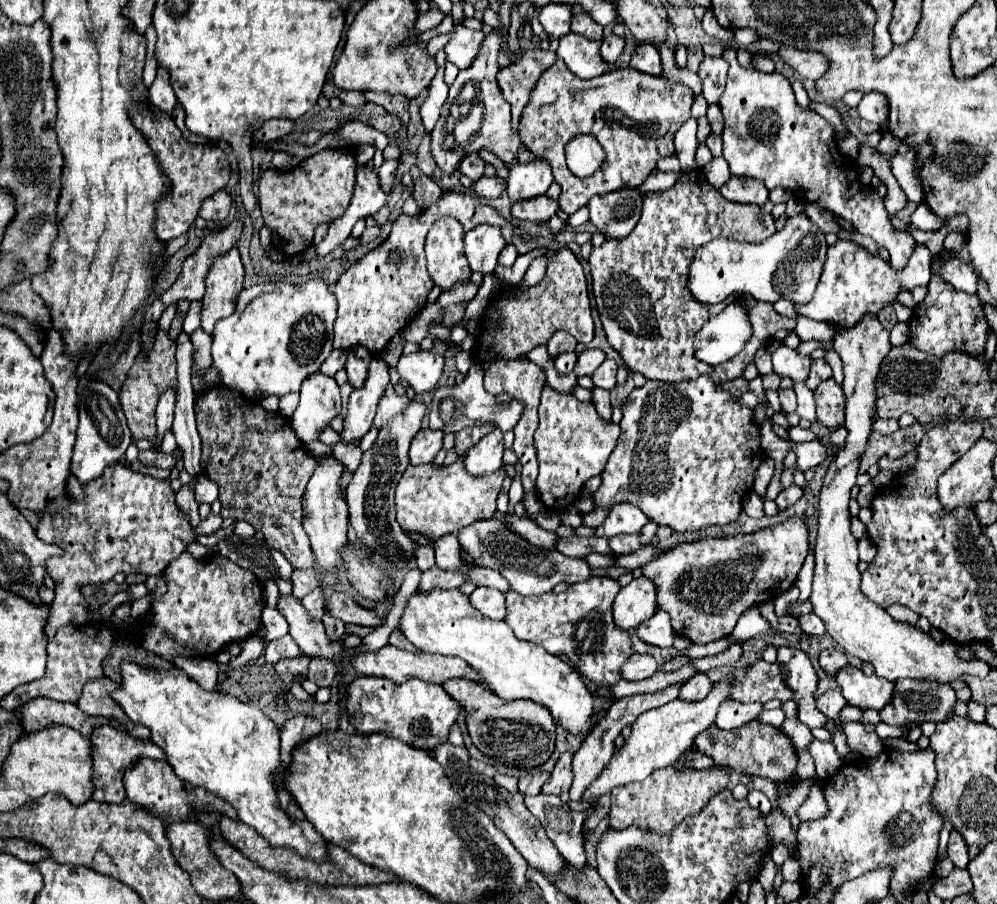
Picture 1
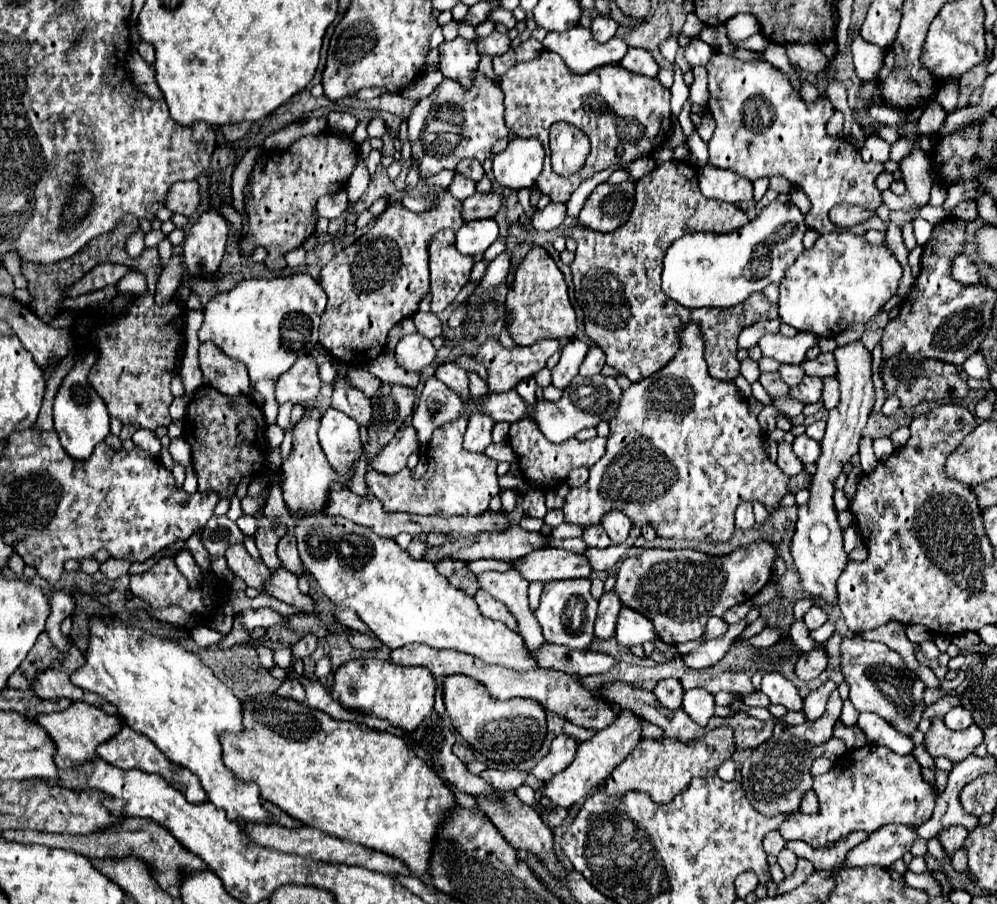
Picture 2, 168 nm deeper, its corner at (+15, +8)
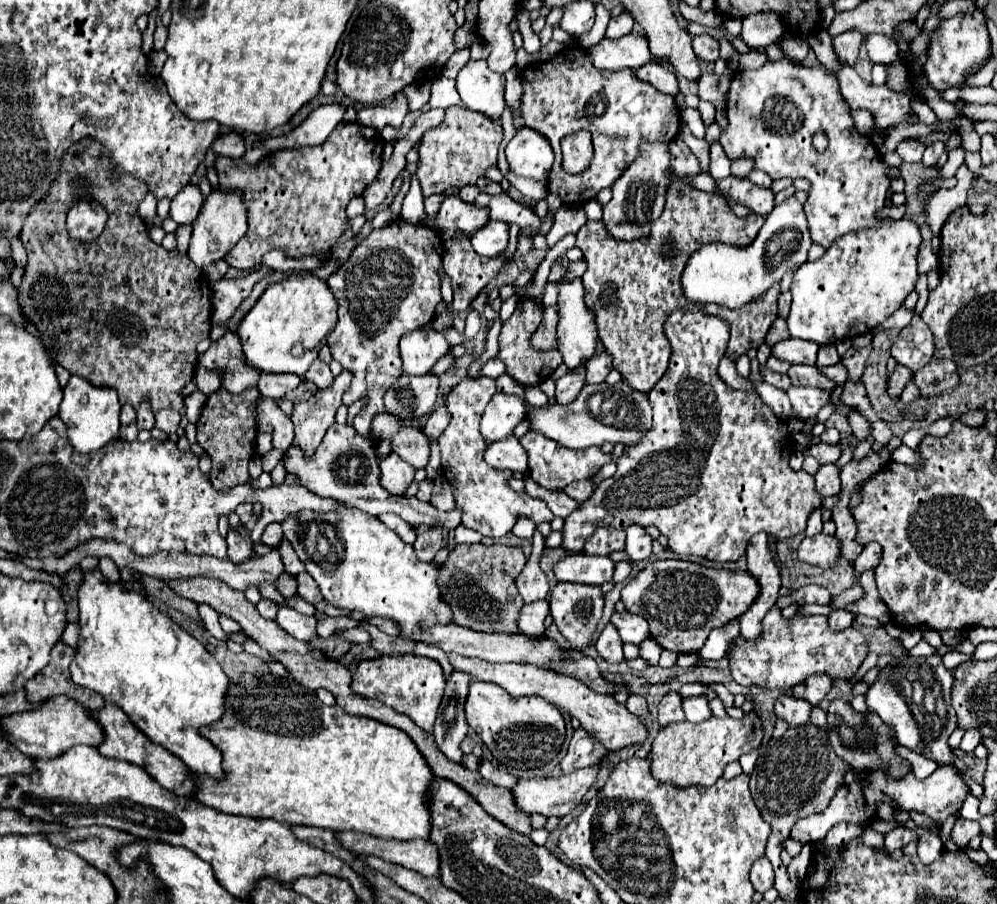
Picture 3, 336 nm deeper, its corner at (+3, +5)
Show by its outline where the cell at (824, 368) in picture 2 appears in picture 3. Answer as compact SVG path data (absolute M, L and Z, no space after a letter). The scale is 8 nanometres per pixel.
M848 349L846 355L842 357L842 365L848 369L848 379L850 381L860 381L862 371L864 371L864 363L870 355L870 349Z

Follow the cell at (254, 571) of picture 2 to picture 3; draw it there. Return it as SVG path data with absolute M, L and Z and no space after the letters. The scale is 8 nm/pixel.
M230 529L228 535L226 535L226 541L228 541L228 559L232 563L244 563L248 561L250 557L254 557L254 543L250 539L250 533L244 529L244 531L236 531L236 529Z

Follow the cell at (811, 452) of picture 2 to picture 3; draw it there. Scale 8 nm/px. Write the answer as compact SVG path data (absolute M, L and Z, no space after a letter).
M828 443L812 445L812 447L808 449L808 453L810 453L820 465L836 463L836 461L840 459L840 447L838 447L838 445L828 445Z

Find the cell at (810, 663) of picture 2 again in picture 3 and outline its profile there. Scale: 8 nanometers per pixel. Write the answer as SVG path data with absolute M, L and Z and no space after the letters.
M818 673L818 675L812 675L806 681L798 683L792 689L792 695L798 697L798 699L806 699L812 705L818 705L826 697L830 687L832 687L832 677L824 675L824 673Z

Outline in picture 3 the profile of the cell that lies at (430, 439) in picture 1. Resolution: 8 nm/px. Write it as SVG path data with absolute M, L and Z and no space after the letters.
M390 453L386 459L380 461L380 483L392 495L404 495L406 487L414 481L414 467L400 459L396 453Z

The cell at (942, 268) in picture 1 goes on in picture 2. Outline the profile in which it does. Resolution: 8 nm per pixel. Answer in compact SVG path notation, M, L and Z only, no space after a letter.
M964 254L954 258L954 262L952 262L952 276L954 276L954 280L958 280L962 284L978 284L980 282L978 266L972 262L972 258L968 258Z

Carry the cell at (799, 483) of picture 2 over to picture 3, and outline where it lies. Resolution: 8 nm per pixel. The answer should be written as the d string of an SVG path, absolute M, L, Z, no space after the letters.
M822 465L818 469L818 473L814 477L816 477L816 491L822 497L830 497L840 491L840 475L838 473L840 471L836 465Z

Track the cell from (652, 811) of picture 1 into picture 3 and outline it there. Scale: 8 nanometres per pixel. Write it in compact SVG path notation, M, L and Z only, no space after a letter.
M750 713L742 721L732 719L732 717L710 717L708 721L702 723L674 723L658 731L658 735L652 741L650 749L650 773L656 781L660 783L672 783L678 789L690 787L690 785L714 785L722 773L724 767L730 761L738 761L740 755L752 751L754 747L760 745L762 737L762 723L758 715Z

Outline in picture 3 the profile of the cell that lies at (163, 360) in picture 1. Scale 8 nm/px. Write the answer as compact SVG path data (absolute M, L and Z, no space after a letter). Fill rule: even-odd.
M76 143L76 145L72 145L62 159L62 167L60 167L60 175L58 175L56 183L52 185L48 195L38 203L38 207L32 209L32 213L28 215L28 219L24 223L24 231L22 231L20 239L22 239L24 249L28 253L28 267L26 267L26 273L24 273L24 279L22 279L22 287L18 289L18 299L20 299L22 311L26 313L26 317L38 327L38 331L44 335L44 339L48 343L52 343L54 349L58 351L58 359L56 359L58 365L66 367L72 375L88 379L96 387L116 389L122 405L132 405L134 409L138 409L142 401L148 401L152 413L156 415L162 409L172 409L172 411L182 411L184 409L182 389L194 377L194 369L196 369L196 361L198 361L196 359L196 347L198 347L202 337L210 335L210 327L212 327L210 325L210 305L212 305L210 295L212 293L210 293L210 285L206 289L206 275L188 259L186 253L166 251L162 245L156 245L148 237L146 223L138 215L138 203L146 195L148 195L146 183L140 183L140 179L132 179L130 175L124 175L124 179L120 179L120 183L108 183L108 155L104 155L104 147L100 147L100 143ZM82 183L84 183L84 195L94 197L96 201L104 203L108 207L108 213L110 213L108 227L102 231L102 235L100 235L100 239L96 239L96 243L72 243L68 239L68 231L66 231L66 215L64 213L68 213L70 207L76 203L76 199L82 197Z

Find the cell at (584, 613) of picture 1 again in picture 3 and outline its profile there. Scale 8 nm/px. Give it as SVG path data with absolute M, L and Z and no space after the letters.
M558 583L550 593L550 613L554 617L556 627L568 639L572 651L582 651L590 645L594 631L602 619L604 594L600 586L581 583Z

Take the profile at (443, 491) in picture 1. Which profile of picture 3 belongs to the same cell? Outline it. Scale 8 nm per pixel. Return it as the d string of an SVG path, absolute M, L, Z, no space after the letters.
M462 377L462 381L450 391L446 405L452 415L448 427L440 435L440 453L442 453L442 473L452 487L456 509L462 511L462 525L482 533L490 539L504 537L516 523L518 515L530 517L536 525L552 521L554 515L542 499L534 499L526 493L514 493L508 485L508 471L492 469L484 461L486 443L480 435L480 420L490 397L496 393L492 377Z

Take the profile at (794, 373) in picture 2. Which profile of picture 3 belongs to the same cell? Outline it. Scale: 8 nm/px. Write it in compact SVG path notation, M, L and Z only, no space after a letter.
M836 363L832 367L818 367L826 377L838 381L838 383L846 383L846 371L844 371L844 365L842 363Z

